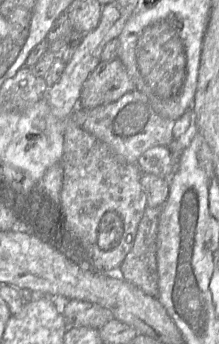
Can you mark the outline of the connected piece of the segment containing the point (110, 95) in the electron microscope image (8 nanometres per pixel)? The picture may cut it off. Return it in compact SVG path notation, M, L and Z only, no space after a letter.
M119 58L101 61L85 82L79 108L91 109L112 103L135 89Z

